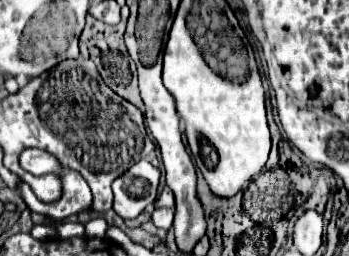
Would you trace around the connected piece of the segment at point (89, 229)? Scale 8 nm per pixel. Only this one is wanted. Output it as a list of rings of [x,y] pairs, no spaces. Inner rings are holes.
[[[96,218],[85,224],[86,237],[104,238],[108,224],[104,218]]]

